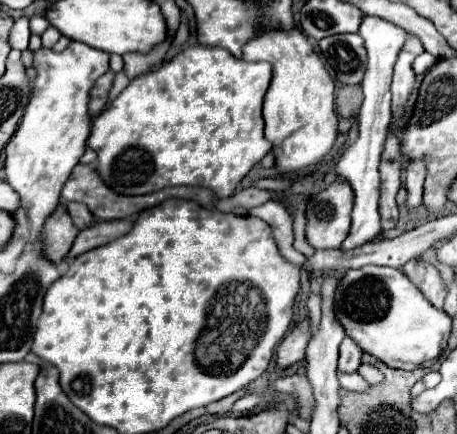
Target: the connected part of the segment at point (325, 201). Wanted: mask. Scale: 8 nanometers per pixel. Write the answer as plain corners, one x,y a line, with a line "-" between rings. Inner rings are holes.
335,179
307,203
307,243
315,249
339,247
349,235
349,213
353,209
353,189
347,181

